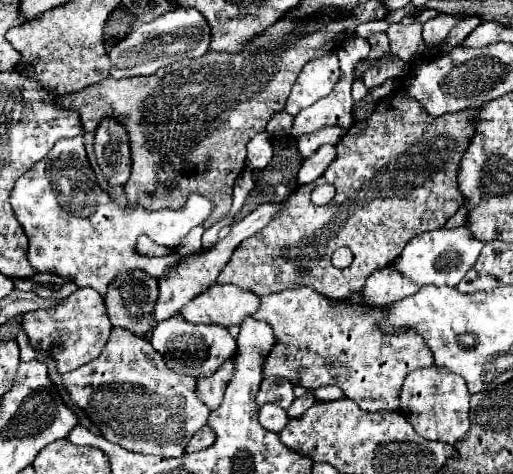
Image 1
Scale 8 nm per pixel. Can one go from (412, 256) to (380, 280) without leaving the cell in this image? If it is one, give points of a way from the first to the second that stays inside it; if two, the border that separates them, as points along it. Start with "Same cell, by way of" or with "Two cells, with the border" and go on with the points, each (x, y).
Two cells, with the border (393, 264), (395, 266), (395, 269), (405, 279), (411, 280), (413, 283), (420, 285), (420, 287)

